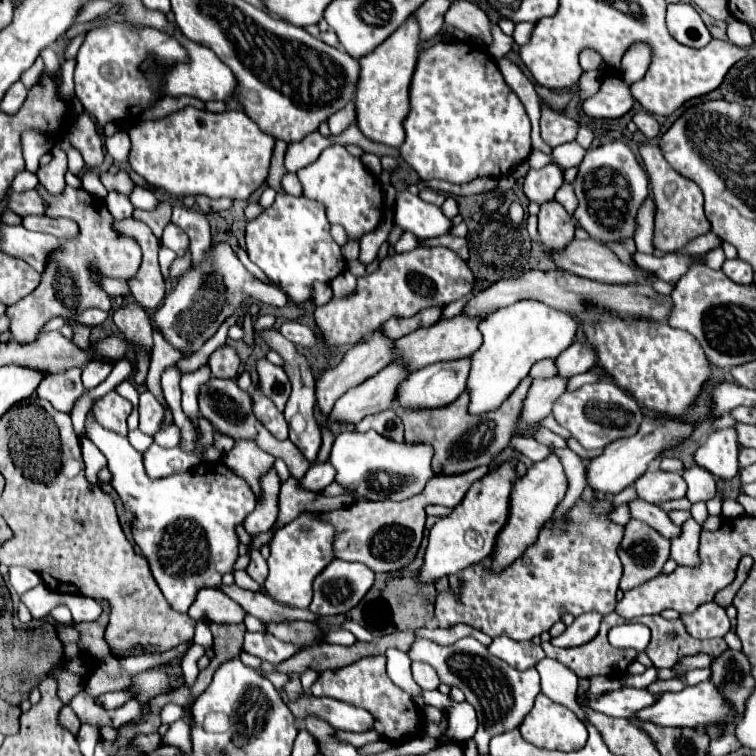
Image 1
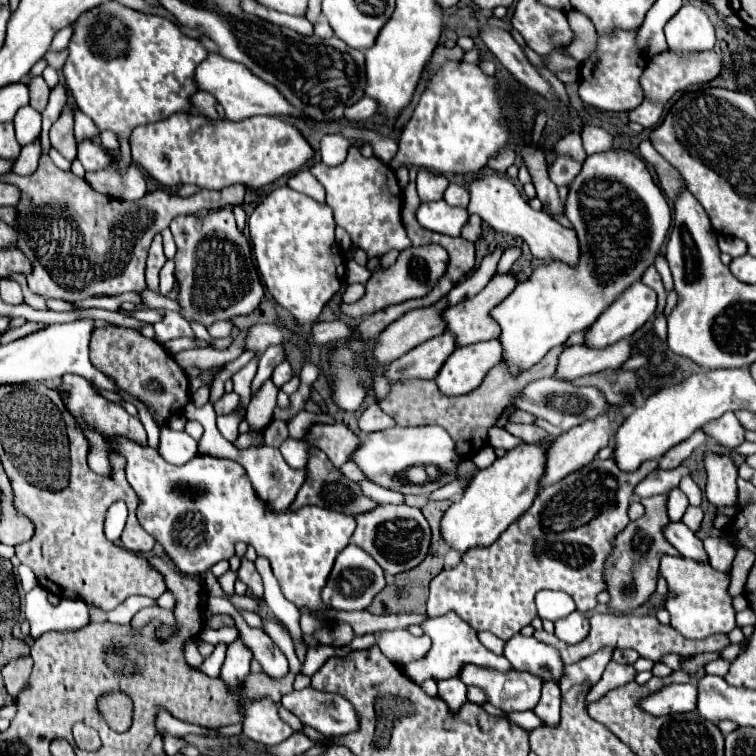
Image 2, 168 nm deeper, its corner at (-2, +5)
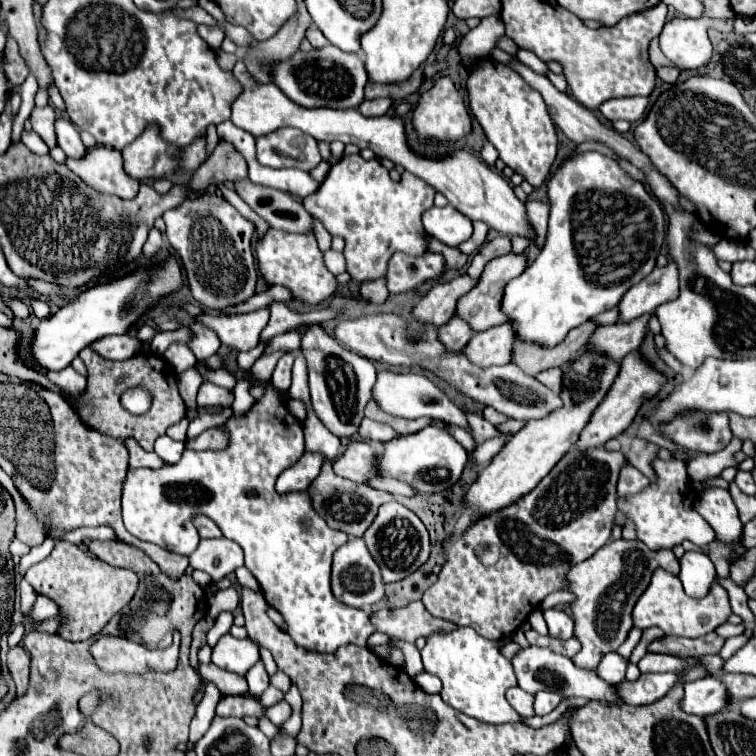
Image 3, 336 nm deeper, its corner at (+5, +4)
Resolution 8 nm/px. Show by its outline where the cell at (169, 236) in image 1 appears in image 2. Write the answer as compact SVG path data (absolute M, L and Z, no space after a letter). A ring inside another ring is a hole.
M232 208L212 210L206 218L176 216L170 222L170 230L178 246L174 256L174 276L178 282L176 300L180 302L180 314L188 322L200 322L208 328L218 320L248 314L260 304L264 286L250 256L250 242L236 230Z

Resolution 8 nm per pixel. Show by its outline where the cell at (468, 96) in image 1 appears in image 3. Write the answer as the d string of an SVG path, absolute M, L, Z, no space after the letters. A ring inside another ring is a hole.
M439 77L435 81L435 85L421 95L419 105L415 107L415 113L413 113L413 125L415 125L419 135L435 137L439 141L463 139L469 135L469 131L471 131L469 111L467 111L467 105L463 101L463 95L457 91L451 77Z

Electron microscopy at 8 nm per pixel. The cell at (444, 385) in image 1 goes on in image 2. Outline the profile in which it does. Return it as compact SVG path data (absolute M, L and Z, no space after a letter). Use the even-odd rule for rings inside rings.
M498 340L462 346L448 356L434 382L442 390L442 394L450 396L468 394L480 386L484 374L500 360L502 346Z

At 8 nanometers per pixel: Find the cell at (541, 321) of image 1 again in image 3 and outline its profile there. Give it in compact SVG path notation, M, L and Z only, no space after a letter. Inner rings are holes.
M597 151L577 153L559 165L547 183L547 193L551 211L545 247L519 277L507 283L501 309L515 321L519 339L555 347L565 339L569 329L615 307L633 283L639 283L655 269L657 255L665 243L667 221L661 203L639 181L629 177L617 161Z

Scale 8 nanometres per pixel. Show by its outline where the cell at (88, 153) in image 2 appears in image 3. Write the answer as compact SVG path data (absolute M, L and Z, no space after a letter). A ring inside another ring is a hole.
M57 117L55 135L57 135L57 145L65 151L67 157L77 159L85 155L85 145L81 143L79 131L73 127L73 123L67 117Z

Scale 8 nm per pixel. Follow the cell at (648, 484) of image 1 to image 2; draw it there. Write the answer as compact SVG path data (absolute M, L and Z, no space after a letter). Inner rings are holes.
M678 466L672 470L654 470L652 474L648 474L638 486L636 486L636 494L640 494L640 498L650 498L652 494L666 494L674 488L680 486L680 480L686 476L686 468Z

